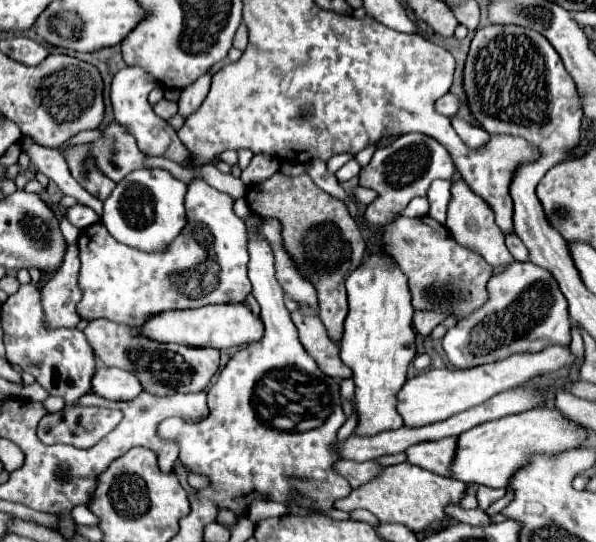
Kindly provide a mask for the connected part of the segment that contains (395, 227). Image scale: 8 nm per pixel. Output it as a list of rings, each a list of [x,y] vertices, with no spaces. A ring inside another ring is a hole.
[[[430,216],[396,218],[386,226],[384,248],[392,258],[400,260],[398,266],[408,278],[414,310],[442,312],[462,320],[488,300],[486,282],[494,274],[494,268],[478,252],[460,246],[450,230]]]

